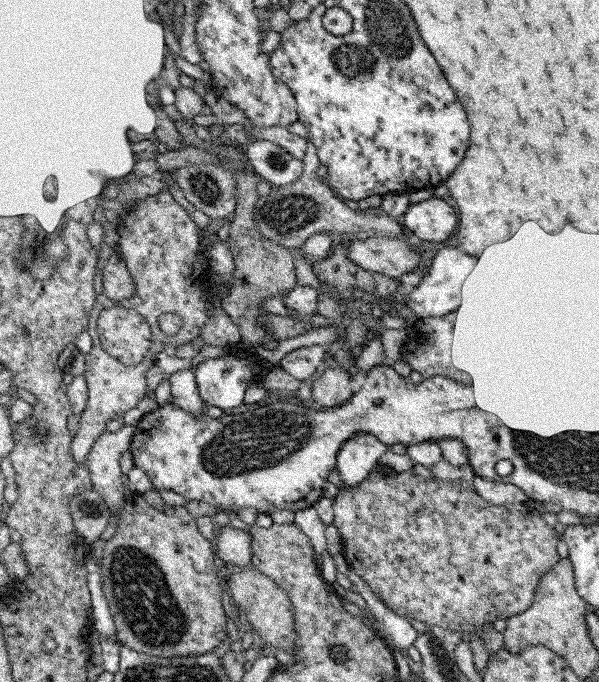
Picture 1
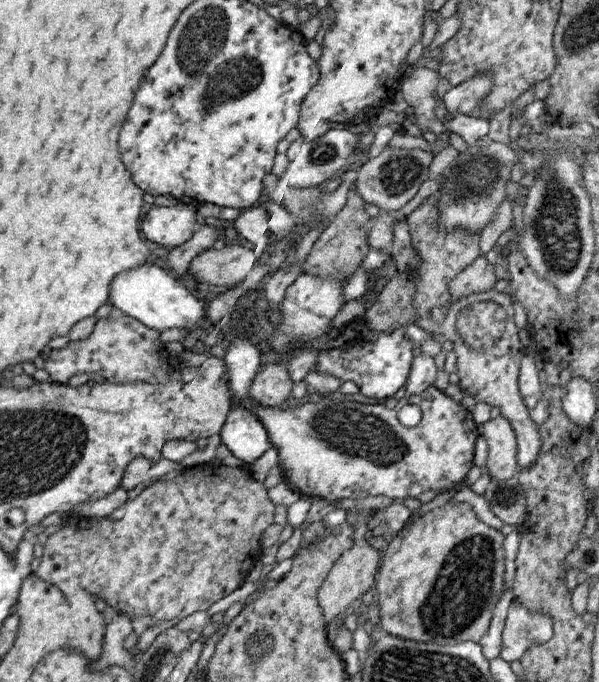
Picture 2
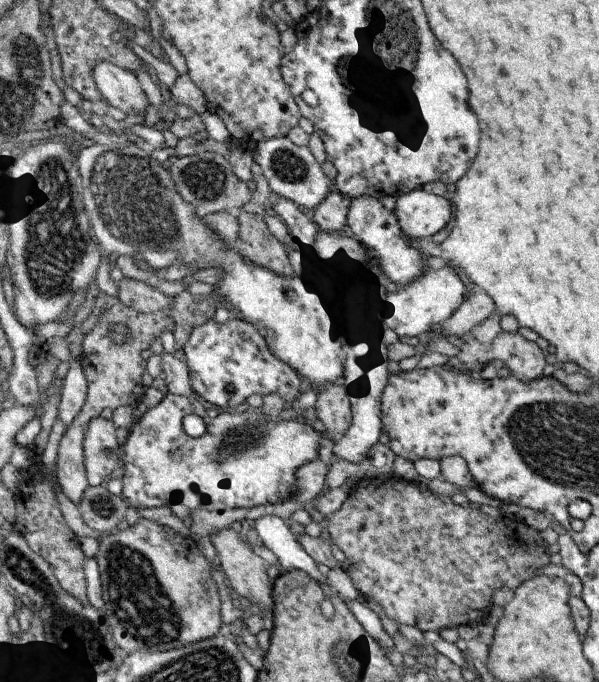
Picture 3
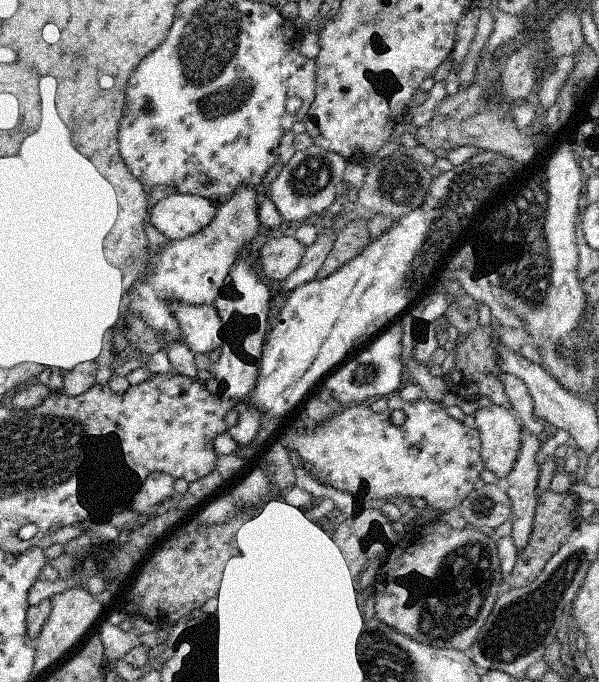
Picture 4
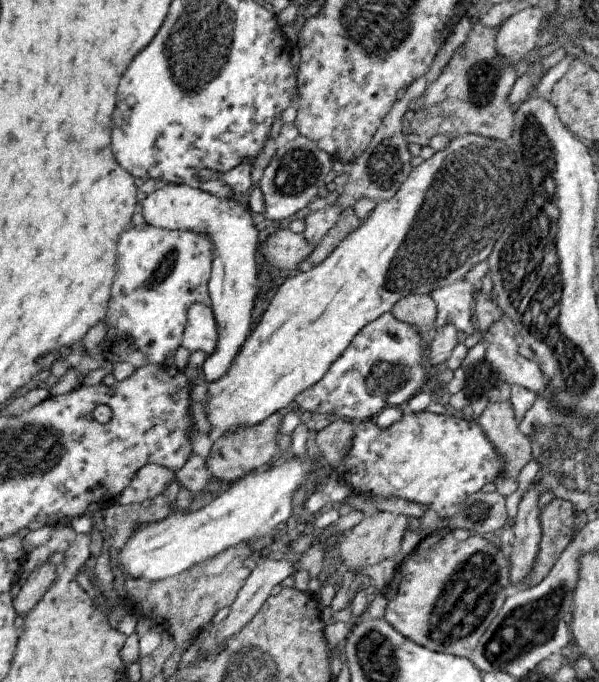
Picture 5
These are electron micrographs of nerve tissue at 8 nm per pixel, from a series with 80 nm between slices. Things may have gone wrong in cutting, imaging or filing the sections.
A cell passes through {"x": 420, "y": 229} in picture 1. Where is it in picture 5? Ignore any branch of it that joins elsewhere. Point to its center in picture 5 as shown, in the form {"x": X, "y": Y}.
{"x": 233, "y": 286}

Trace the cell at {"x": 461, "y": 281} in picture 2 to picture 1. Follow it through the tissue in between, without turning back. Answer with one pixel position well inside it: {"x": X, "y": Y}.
{"x": 117, "y": 282}

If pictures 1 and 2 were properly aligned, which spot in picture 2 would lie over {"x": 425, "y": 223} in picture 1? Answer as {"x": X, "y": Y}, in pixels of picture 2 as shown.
{"x": 168, "y": 232}

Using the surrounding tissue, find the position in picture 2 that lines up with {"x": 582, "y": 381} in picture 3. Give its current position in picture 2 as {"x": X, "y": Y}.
{"x": 11, "y": 390}

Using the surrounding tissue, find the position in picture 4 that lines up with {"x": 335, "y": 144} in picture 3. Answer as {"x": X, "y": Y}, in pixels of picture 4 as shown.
{"x": 270, "y": 151}

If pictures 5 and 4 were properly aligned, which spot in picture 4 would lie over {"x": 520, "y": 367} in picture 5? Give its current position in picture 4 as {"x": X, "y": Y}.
{"x": 513, "y": 360}

